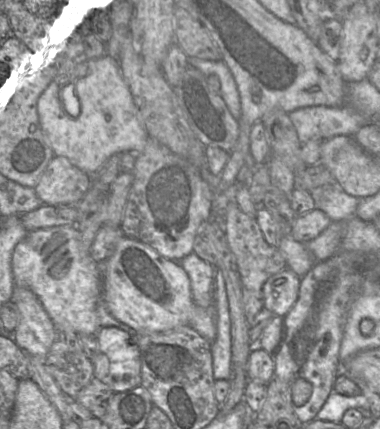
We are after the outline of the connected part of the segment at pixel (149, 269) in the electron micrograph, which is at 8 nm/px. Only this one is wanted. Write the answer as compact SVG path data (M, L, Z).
M124 236L106 262L104 300L110 314L136 332L165 332L188 325L192 299L190 279L178 261L161 256L138 240Z

